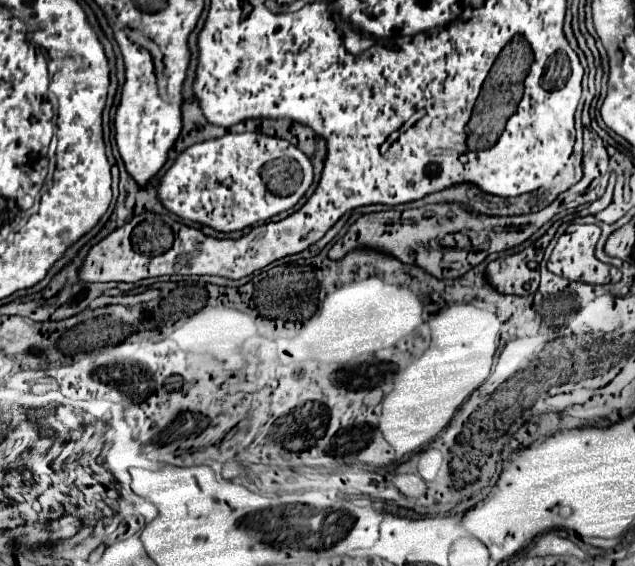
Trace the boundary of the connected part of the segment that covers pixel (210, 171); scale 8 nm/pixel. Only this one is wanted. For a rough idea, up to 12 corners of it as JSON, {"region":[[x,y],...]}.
{"region":[[260,132],[185,148],[157,198],[221,232],[293,208],[309,158]]}

